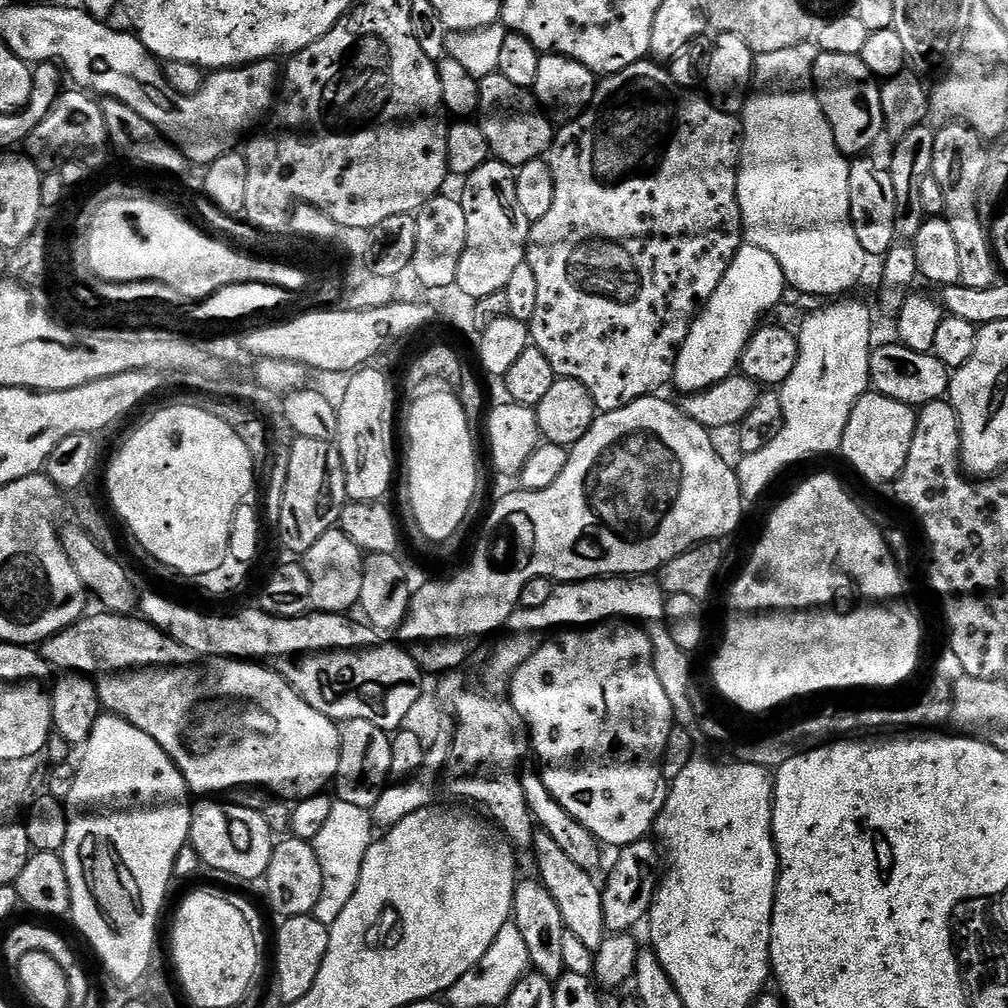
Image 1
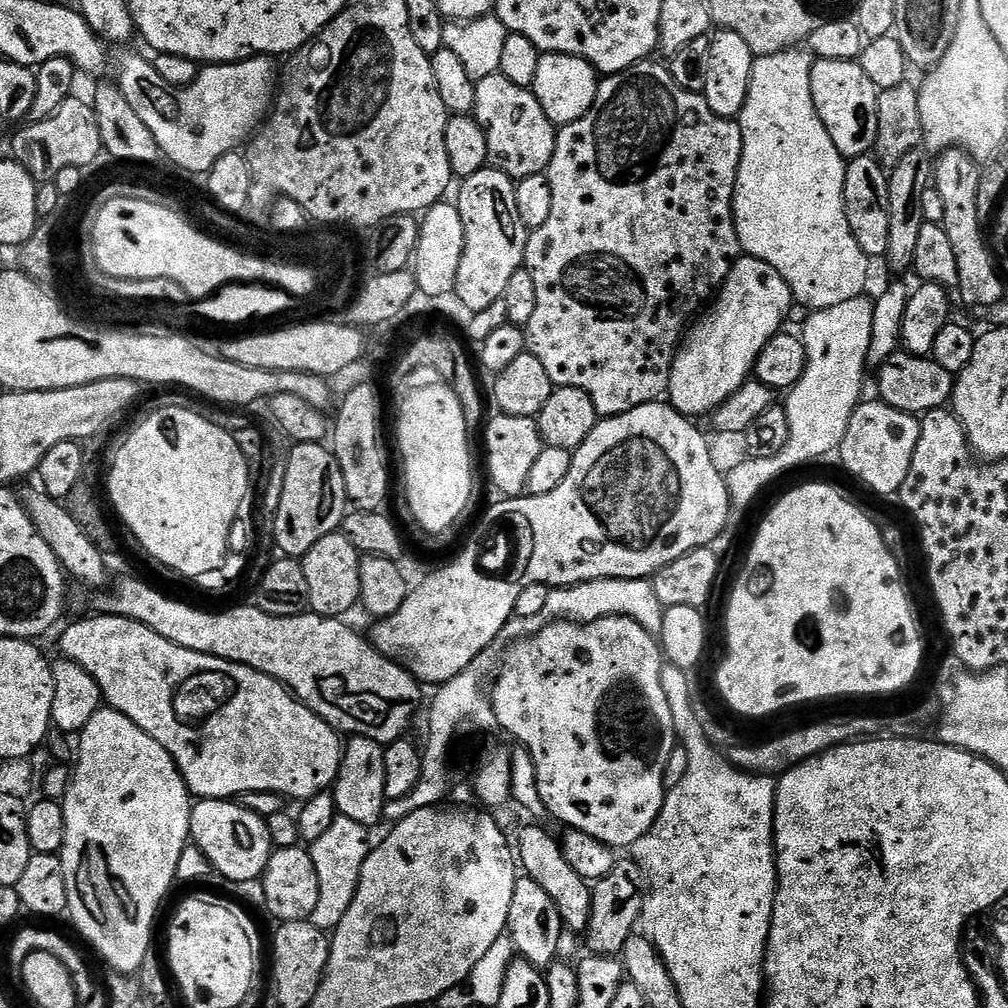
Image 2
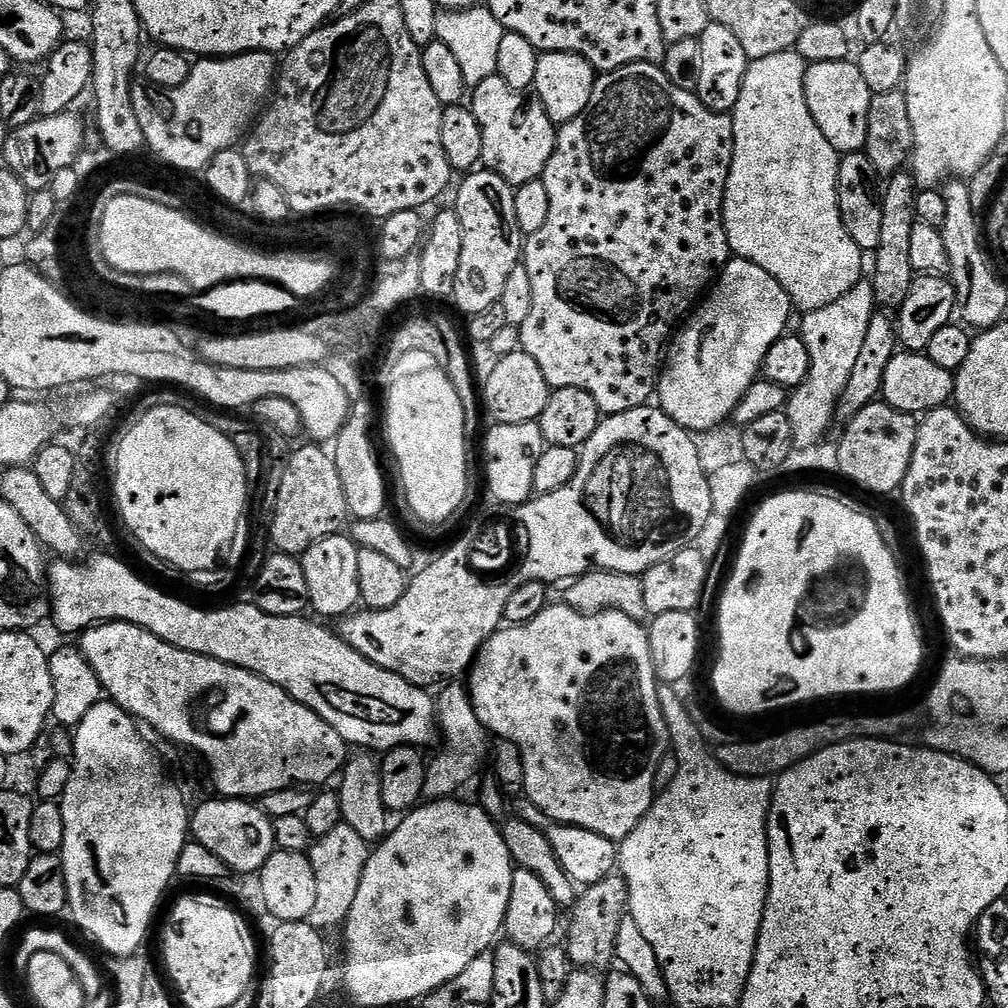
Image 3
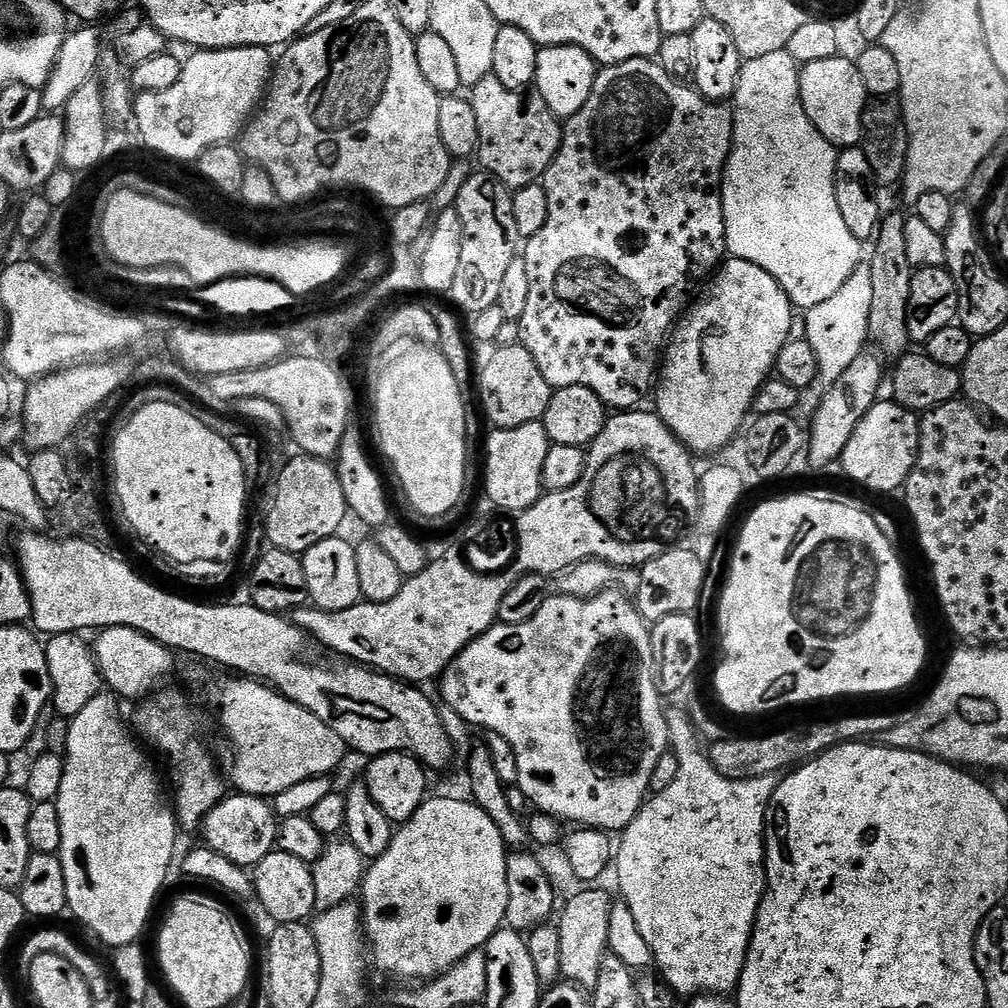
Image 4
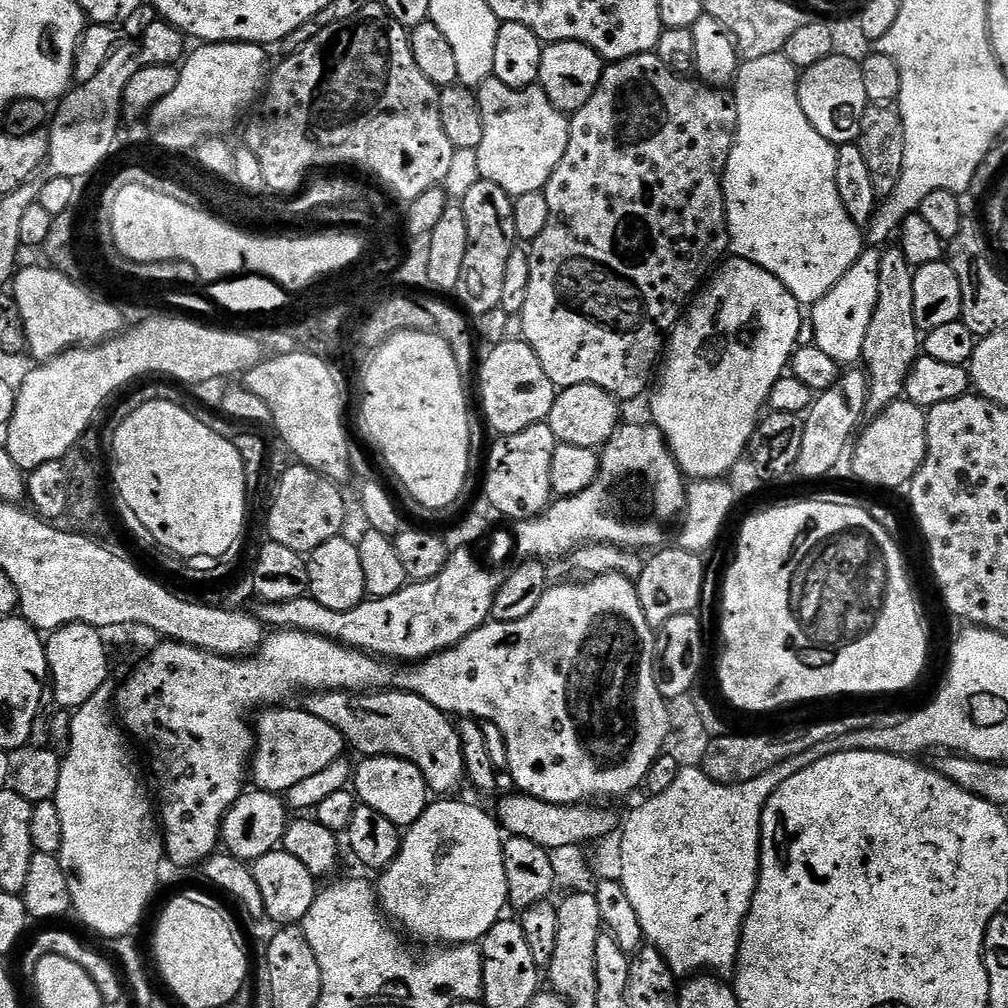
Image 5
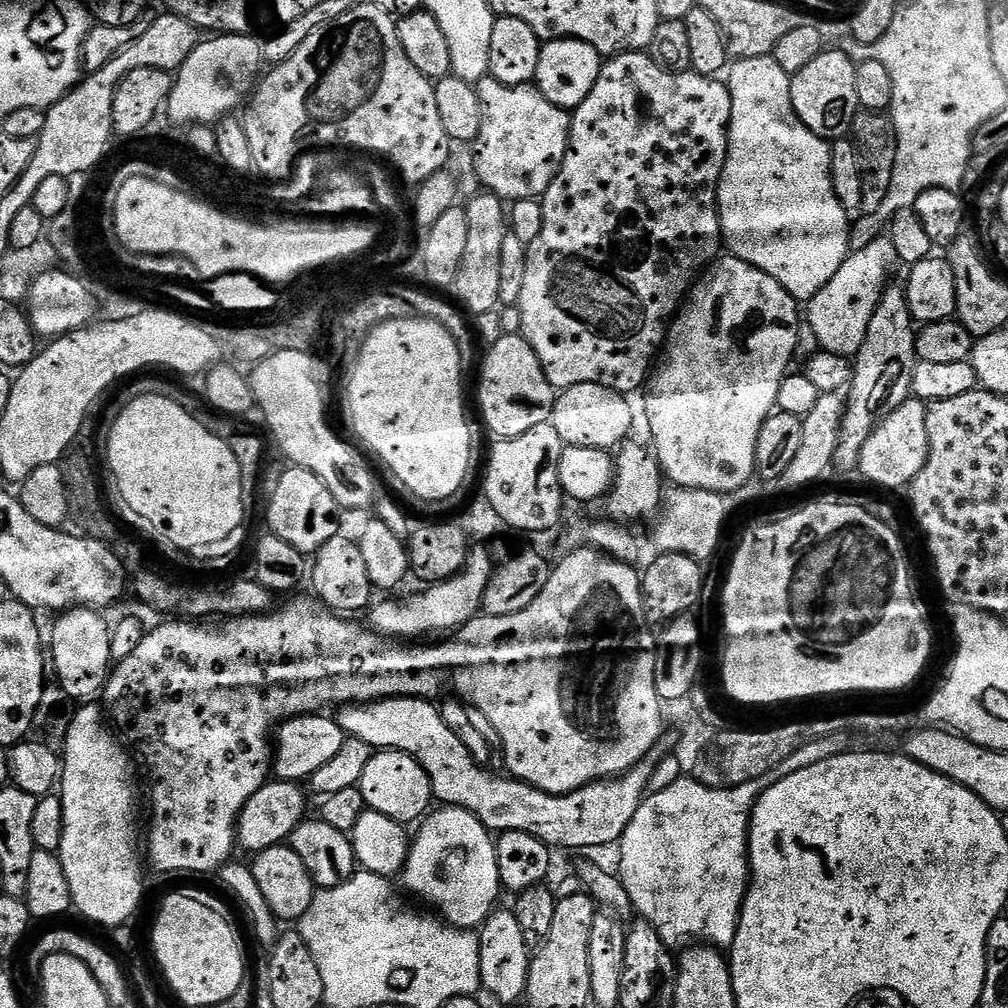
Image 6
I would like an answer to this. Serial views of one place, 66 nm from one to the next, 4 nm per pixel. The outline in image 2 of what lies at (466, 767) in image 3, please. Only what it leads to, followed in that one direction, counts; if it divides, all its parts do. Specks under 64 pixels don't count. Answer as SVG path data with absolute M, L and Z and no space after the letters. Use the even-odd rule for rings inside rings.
M541 611L534 618L520 618L514 616L500 630L498 636L466 666L458 676L439 685L435 689L435 696L430 706L428 718L428 746L423 751L423 770L420 775L418 786L404 799L388 800L384 805L384 817L389 823L396 823L410 813L420 809L432 808L441 805L450 788L452 778L448 768L448 760L454 748L454 744L464 736L470 735L473 731L488 730L494 728L496 715L493 714L492 701L489 688L492 681L503 664L504 653L519 640L526 640L535 636L537 632L550 623L546 612Z

